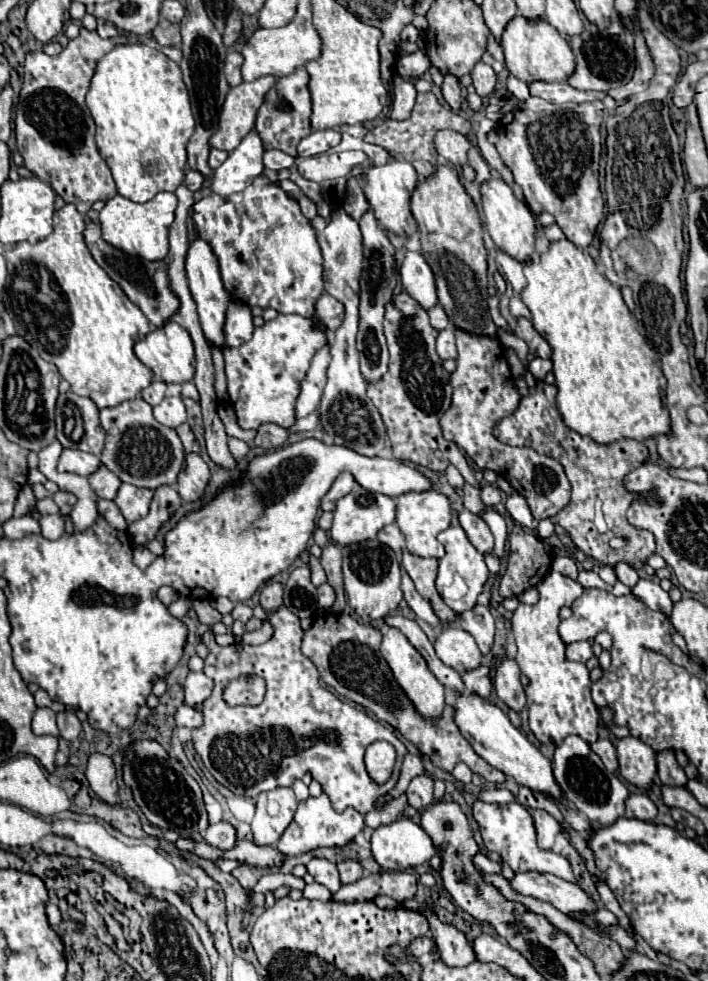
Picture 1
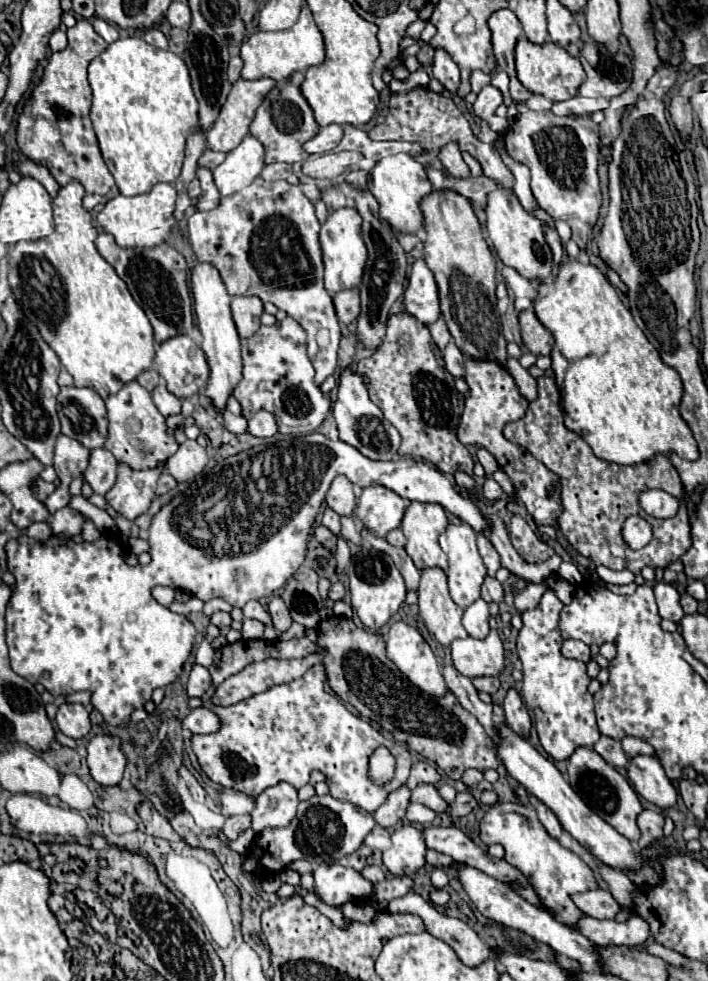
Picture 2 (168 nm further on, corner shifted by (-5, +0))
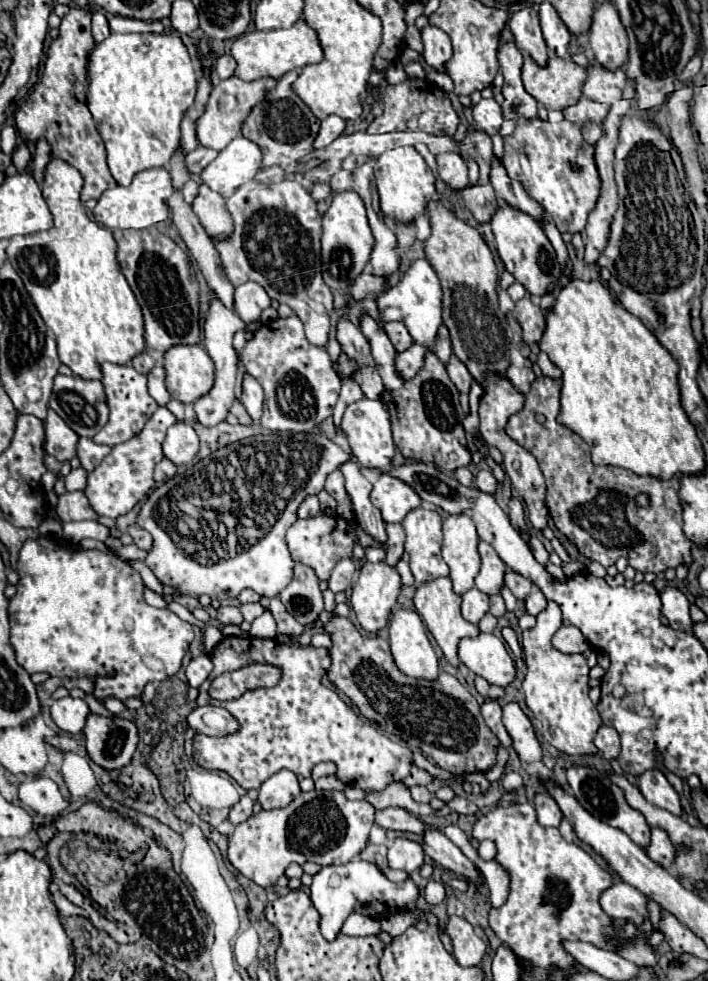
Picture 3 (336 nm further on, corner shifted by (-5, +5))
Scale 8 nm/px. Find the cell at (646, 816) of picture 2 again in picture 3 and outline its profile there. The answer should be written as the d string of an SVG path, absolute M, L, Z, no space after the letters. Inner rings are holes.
M651 829L651 845L645 851L655 863L665 869L671 869L675 863L675 847L663 829Z

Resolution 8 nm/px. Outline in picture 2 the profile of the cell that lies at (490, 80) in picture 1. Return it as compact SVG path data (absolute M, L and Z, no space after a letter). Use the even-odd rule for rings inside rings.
M487 84L487 86L477 94L477 100L475 100L475 104L473 104L473 110L475 110L475 114L477 114L481 120L489 122L489 126L495 128L495 126L497 126L497 124L495 124L497 120L493 120L493 112L497 110L497 106L501 106L501 102L503 102L501 92L499 92L495 86Z

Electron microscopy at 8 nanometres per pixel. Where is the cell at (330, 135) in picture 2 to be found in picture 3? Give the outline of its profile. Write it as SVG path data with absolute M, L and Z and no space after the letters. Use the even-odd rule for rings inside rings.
M329 115L327 119L321 121L321 131L315 139L315 149L323 149L327 147L331 141L335 141L341 133L345 131L345 119L337 117L337 115Z

